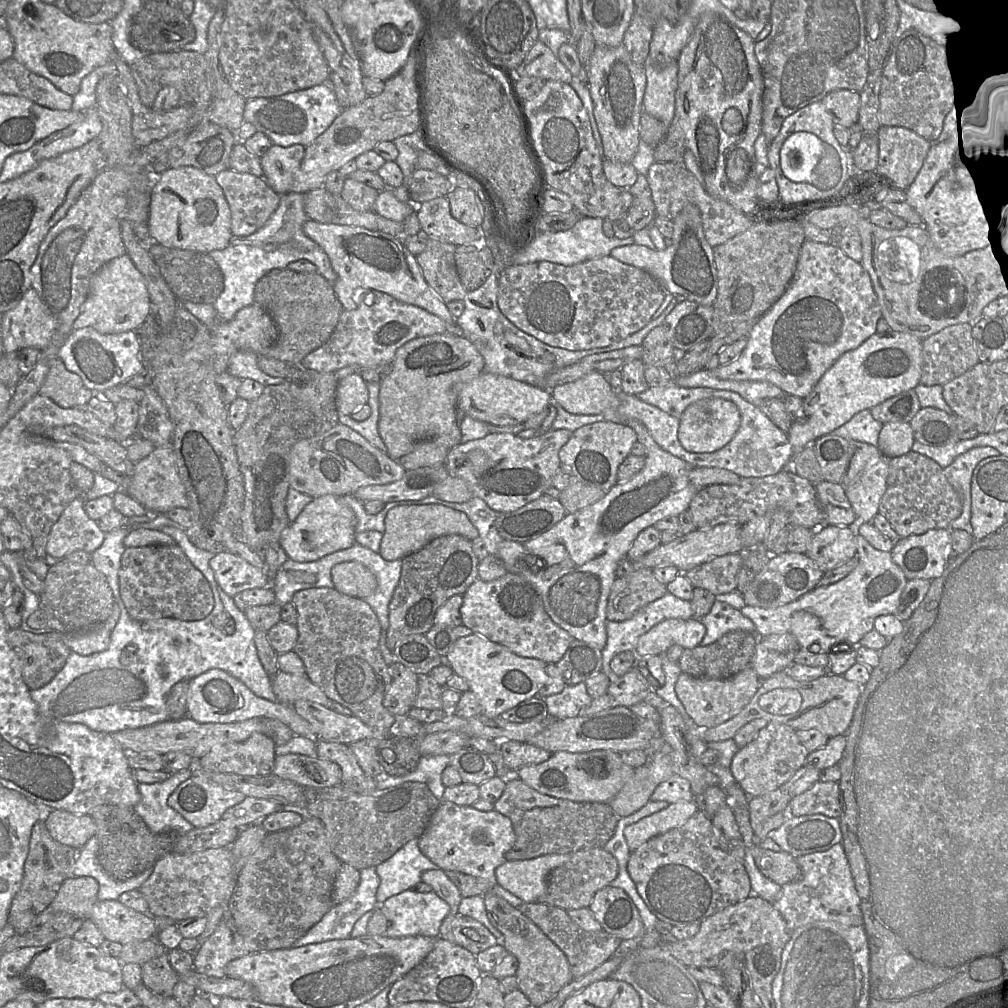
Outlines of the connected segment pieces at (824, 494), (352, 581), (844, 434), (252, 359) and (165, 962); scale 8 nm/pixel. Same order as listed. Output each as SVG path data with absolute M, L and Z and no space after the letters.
M821 480L815 484L817 500L824 514L824 523L835 526L849 526L859 521L848 501L841 483Z
M357 561L336 564L331 570L331 578L339 592L359 599L365 599L377 588L375 575Z
M869 409L856 413L849 421L835 429L832 434L846 440L854 440L878 446L883 424L875 420Z
M246 350L234 353L229 360L228 372L240 379L256 380L264 386L284 383L285 378L270 376L259 368L259 356L255 352Z
M167 950L141 965L141 968L142 983L148 989L163 996L173 996L179 974L172 968Z

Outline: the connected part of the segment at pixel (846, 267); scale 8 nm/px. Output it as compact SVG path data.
M806 239L790 284L772 307L754 322L741 355L732 363L709 371L724 380L766 381L779 387L785 395L804 399L844 353L858 348L876 333L877 322L881 318L871 279L861 263L849 258L838 246Z

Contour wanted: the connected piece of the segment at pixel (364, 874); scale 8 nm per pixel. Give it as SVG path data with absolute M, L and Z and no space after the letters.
M375 867L364 868L359 872L360 883L354 894L344 902L334 905L304 936L296 940L292 947L351 938L356 921L378 906L376 894L380 878Z

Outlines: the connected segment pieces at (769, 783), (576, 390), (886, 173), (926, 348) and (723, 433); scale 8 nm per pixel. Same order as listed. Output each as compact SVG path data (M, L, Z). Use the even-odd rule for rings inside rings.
M769 722L751 743L737 751L730 771L749 797L761 796L785 784L797 770L806 765L808 754L794 729L784 724Z
M592 371L579 379L556 386L552 396L569 413L594 415L619 406L617 392L604 373Z
M881 126L877 131L879 156L875 172L885 177L891 188L906 190L915 180L932 142L904 127Z
M972 324L950 325L922 340L922 373L920 384L943 386L945 383L964 374L979 362L972 334Z
M704 398L690 404L680 417L678 439L689 452L711 453L724 447L734 437L741 423L738 407L723 398Z

